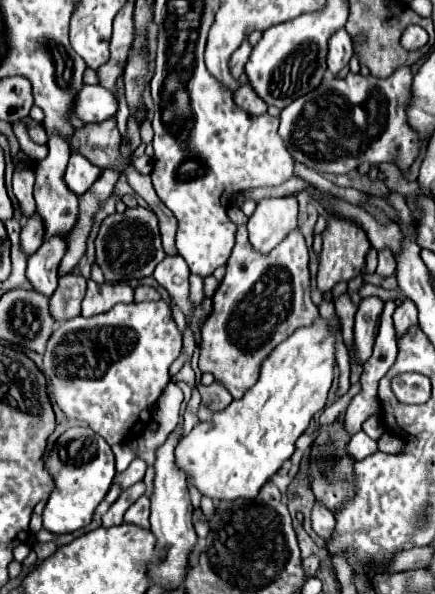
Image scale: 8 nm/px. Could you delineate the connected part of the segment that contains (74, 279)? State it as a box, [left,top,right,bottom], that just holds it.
[51,273,87,321]

